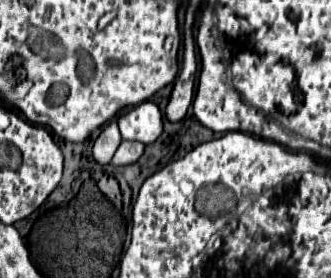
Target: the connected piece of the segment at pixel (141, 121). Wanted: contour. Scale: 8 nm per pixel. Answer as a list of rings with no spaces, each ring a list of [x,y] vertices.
[[[146,101],[132,107],[128,113],[120,115],[118,125],[122,139],[150,145],[162,135],[162,113],[154,103]]]

